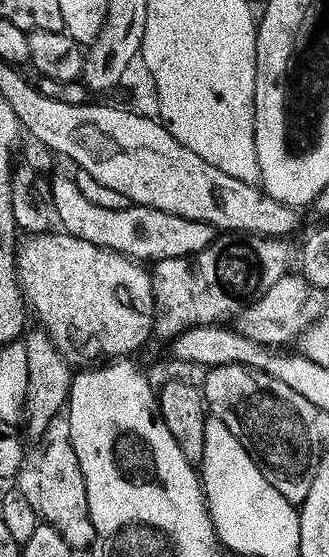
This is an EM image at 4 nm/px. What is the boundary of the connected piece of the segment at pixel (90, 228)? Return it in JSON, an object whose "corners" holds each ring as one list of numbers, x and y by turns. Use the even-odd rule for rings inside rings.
{"corners":[[58,174,54,178,54,183,49,183,48,193,54,203,54,213,57,221,62,222,61,229,67,234,76,236,80,240,88,240,88,244,96,244,100,248,115,250,117,254,122,254,125,258,133,258,142,264,153,264,162,258,186,258,190,254,200,252,208,248,208,244,216,237,216,230,208,223,200,220,185,219,184,216,172,215,166,211,157,210,154,207,139,205,129,205,117,210,116,208,100,208,100,204,92,204,84,192,74,182,73,177]]}

